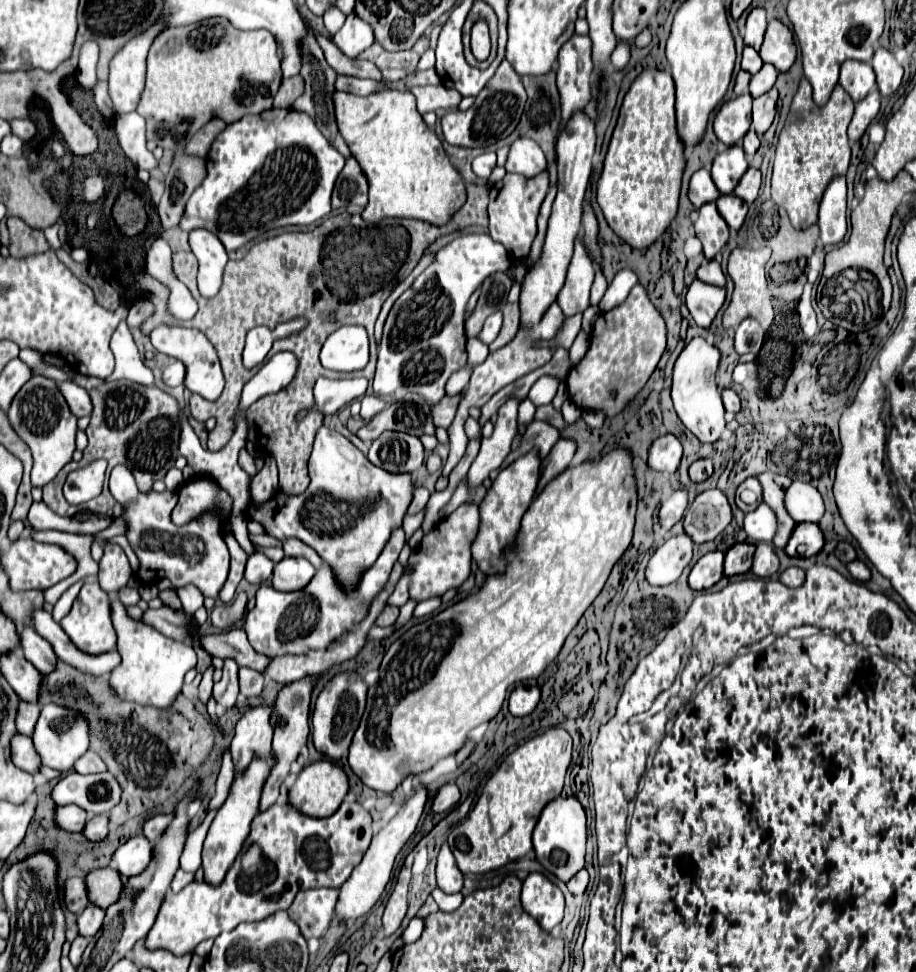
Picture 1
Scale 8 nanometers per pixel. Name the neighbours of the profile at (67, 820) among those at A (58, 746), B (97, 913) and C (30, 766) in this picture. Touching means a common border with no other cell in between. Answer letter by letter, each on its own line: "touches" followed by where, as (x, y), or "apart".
A: apart
B: apart
C: apart

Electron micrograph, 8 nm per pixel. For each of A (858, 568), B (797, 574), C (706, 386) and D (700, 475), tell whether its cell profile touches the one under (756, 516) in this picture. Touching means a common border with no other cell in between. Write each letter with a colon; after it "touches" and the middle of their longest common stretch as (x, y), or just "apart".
A: apart
B: apart
C: apart
D: apart

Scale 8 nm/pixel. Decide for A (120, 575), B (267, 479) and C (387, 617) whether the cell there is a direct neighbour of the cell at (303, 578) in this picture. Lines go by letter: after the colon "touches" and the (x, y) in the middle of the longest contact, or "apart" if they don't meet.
A: apart
B: apart
C: apart

